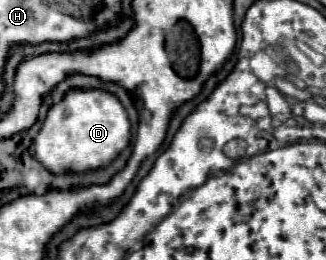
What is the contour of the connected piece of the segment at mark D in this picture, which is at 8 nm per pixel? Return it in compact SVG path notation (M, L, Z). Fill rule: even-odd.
M69 90L55 102L33 140L37 160L51 172L93 170L113 162L129 144L129 118L119 98L107 90Z

